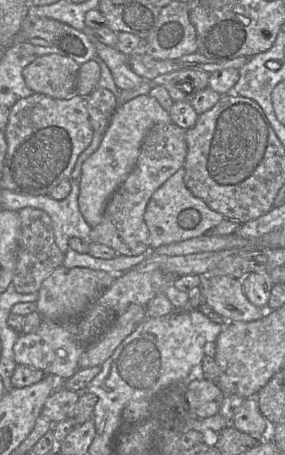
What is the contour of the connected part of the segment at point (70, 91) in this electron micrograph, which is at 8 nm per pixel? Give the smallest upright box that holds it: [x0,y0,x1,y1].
[23,54,80,99]

